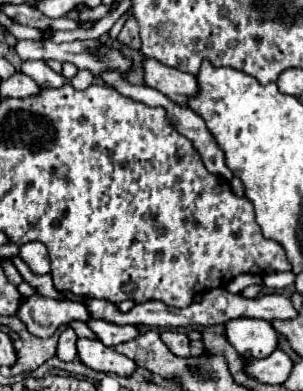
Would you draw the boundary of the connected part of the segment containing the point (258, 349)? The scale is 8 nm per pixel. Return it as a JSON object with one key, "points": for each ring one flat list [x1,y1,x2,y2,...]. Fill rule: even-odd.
{"points":[[240,317,226,323,226,337,248,361,268,357,278,347,278,333,266,319]]}

